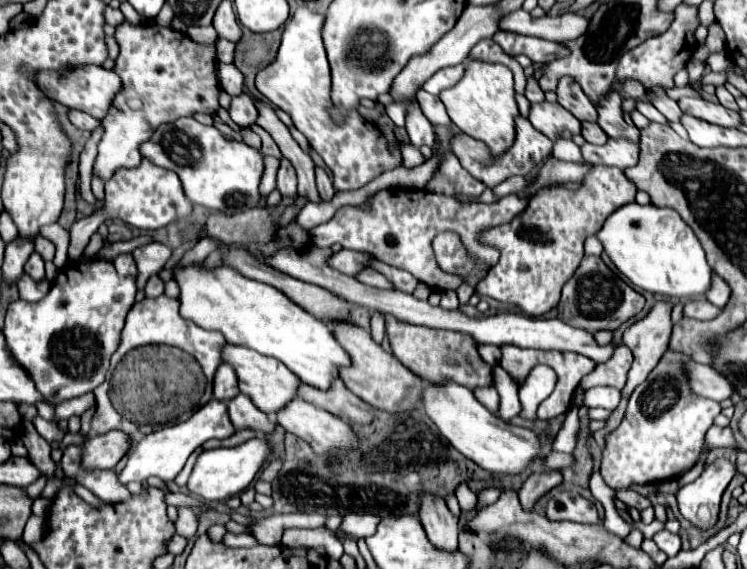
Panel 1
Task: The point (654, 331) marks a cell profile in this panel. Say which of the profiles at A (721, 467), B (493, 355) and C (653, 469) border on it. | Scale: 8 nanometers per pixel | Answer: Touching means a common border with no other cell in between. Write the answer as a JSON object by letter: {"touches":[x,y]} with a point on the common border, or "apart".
{"A":"apart","B":"apart","C":{"touches":[648,374]}}

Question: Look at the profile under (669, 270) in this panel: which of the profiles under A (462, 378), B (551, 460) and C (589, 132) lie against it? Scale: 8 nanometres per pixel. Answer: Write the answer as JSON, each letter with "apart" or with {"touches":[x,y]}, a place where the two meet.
{"A":"apart","B":"apart","C":"apart"}

